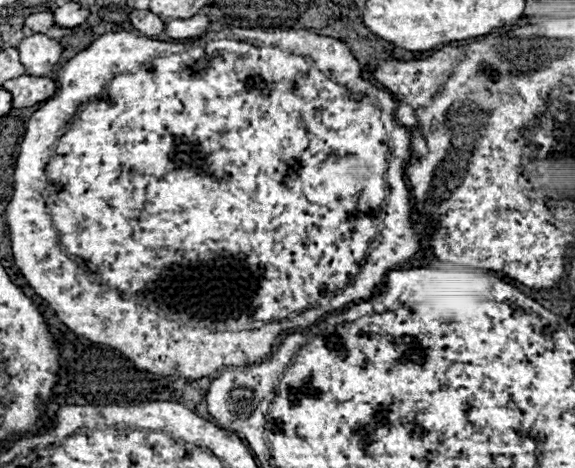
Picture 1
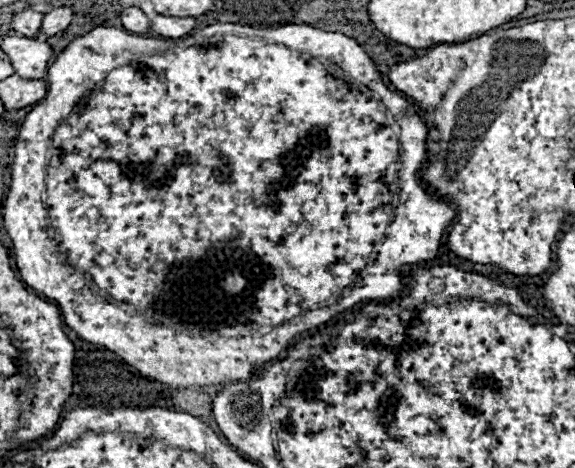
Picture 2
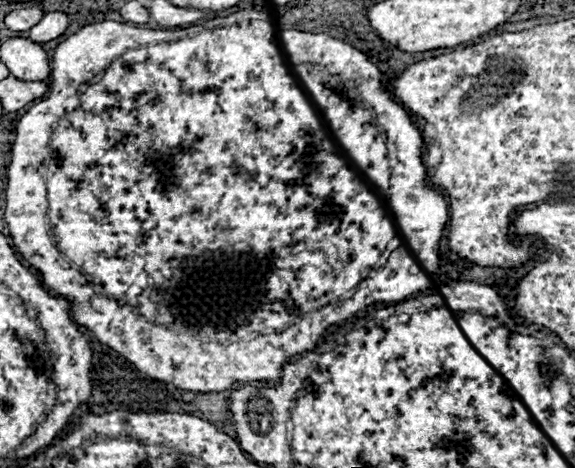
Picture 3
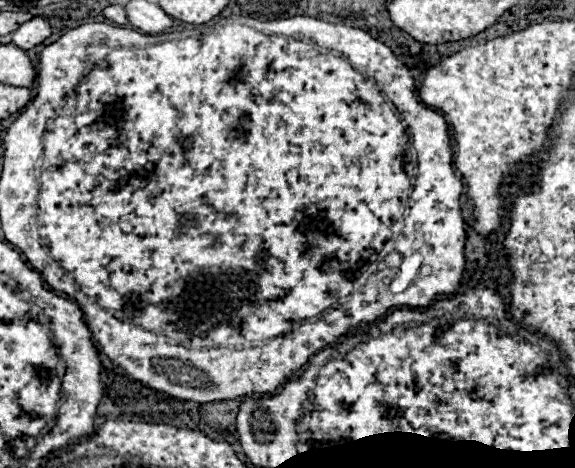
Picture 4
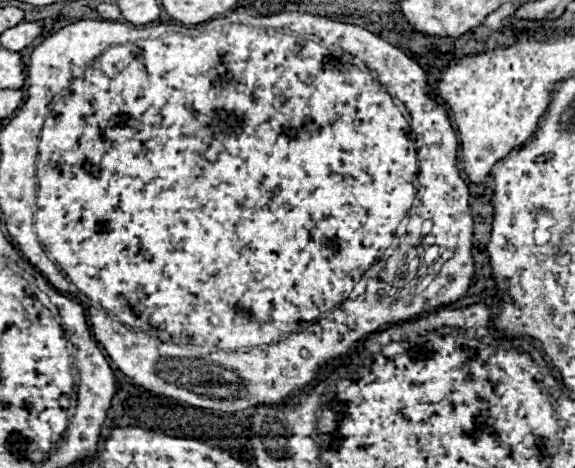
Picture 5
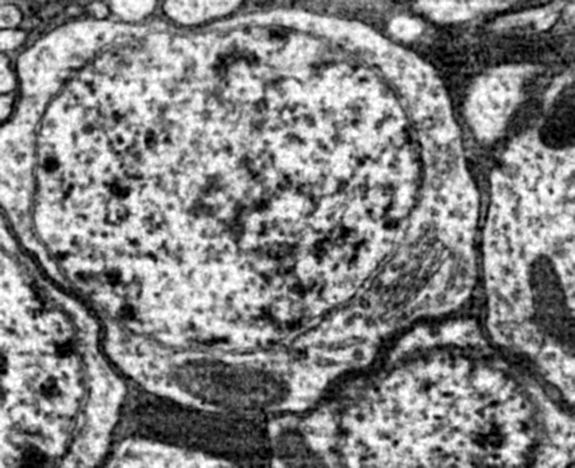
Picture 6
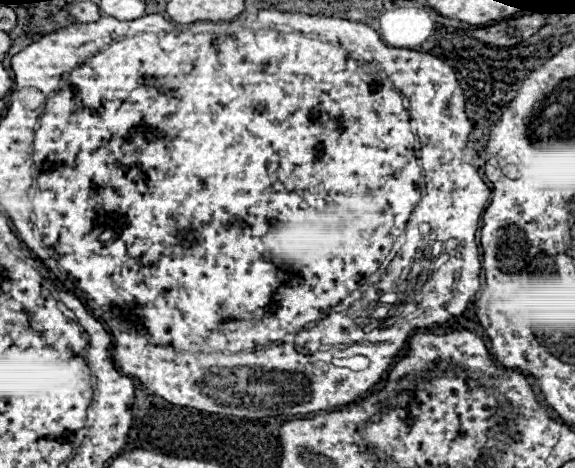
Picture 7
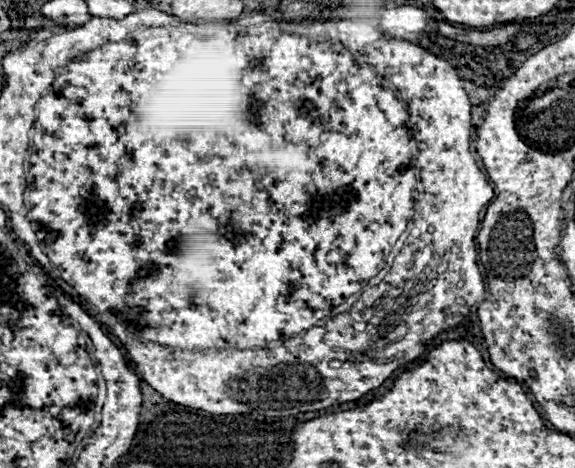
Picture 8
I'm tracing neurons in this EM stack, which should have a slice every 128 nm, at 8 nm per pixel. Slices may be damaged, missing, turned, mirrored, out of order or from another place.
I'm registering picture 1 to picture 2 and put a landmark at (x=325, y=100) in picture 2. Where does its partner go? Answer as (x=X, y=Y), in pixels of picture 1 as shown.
(x=326, y=100)

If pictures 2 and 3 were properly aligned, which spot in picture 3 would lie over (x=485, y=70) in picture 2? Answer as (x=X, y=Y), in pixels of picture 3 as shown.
(x=477, y=74)

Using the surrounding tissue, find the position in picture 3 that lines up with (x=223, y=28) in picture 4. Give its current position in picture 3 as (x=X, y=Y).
(x=239, y=19)

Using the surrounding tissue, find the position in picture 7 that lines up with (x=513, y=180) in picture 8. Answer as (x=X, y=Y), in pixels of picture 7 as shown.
(x=510, y=179)

